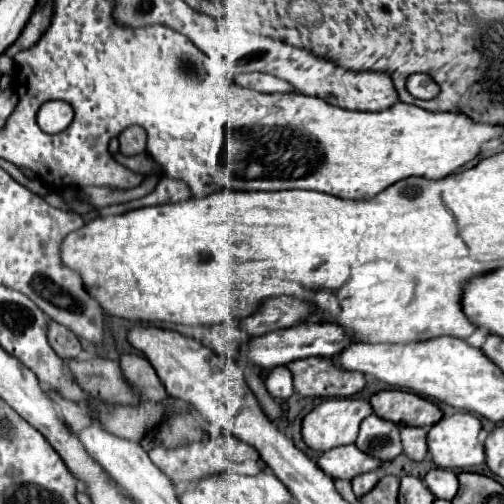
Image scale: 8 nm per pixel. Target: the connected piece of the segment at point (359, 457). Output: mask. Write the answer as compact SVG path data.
M352 443L352 445L334 447L334 449L326 451L326 453L322 453L322 457L318 459L318 465L332 479L336 479L336 477L354 479L360 473L378 471L382 461L372 457L372 455L368 455L368 453L364 453L364 451L360 451Z

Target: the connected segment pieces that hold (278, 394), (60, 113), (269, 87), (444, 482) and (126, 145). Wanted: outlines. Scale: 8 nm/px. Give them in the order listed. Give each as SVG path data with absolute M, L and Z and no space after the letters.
M276 367L266 379L266 389L272 393L272 397L288 401L288 397L294 393L292 373L286 367Z
M47 101L37 113L37 123L42 131L56 134L64 131L74 119L74 111L64 101Z
M250 73L250 75L238 75L236 81L242 85L242 87L250 87L250 89L256 89L256 91L262 91L262 93L274 93L274 91L280 91L280 93L290 93L290 91L296 91L292 85L288 85L286 81L278 79L278 77L272 77L272 75L264 75L264 73Z
M430 469L426 473L426 483L436 499L450 501L458 493L458 473L454 469Z
M130 127L120 137L120 153L126 157L134 157L146 151L146 131L142 127Z

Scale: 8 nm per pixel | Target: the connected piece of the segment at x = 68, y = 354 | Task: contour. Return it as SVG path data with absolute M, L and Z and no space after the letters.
M52 319L48 323L48 339L50 339L50 347L62 359L74 359L82 351L82 345L80 345L78 337L70 329L66 329L64 325L60 325L60 323L52 321Z

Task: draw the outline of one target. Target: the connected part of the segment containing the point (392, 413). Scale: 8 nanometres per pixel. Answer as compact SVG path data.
M380 391L370 399L370 403L376 415L398 425L432 427L444 417L436 403L410 391Z

